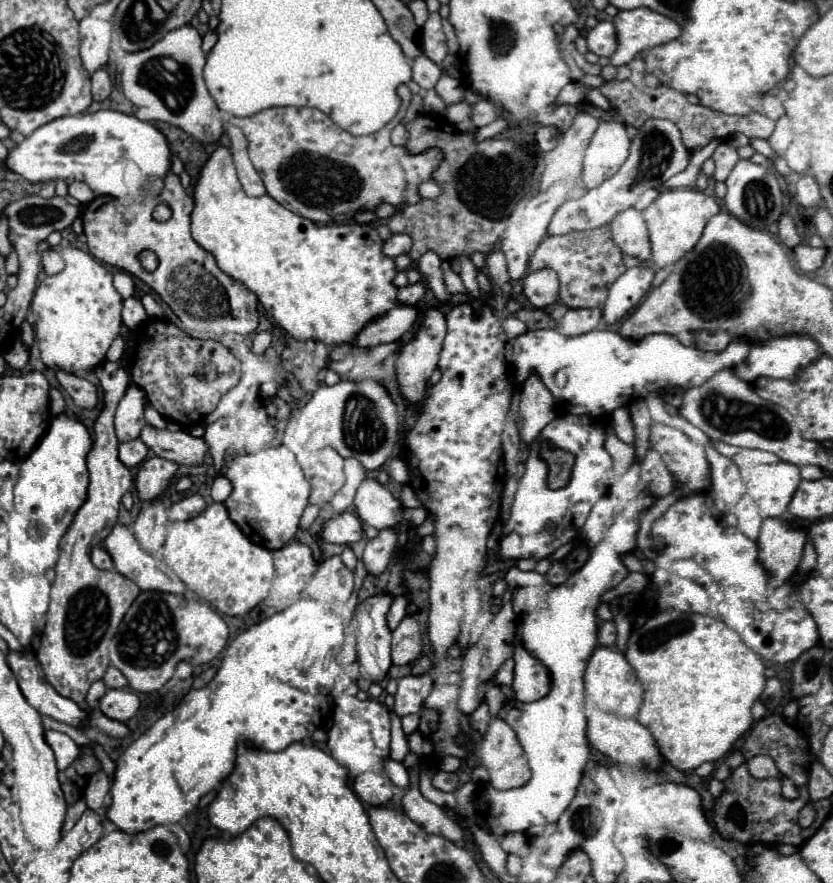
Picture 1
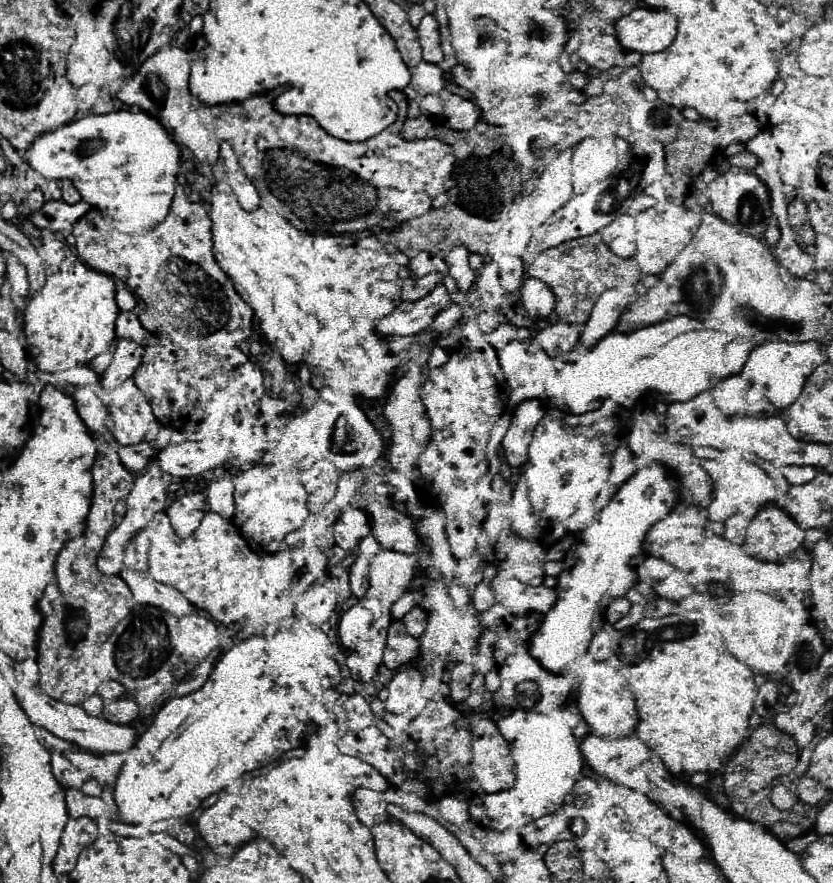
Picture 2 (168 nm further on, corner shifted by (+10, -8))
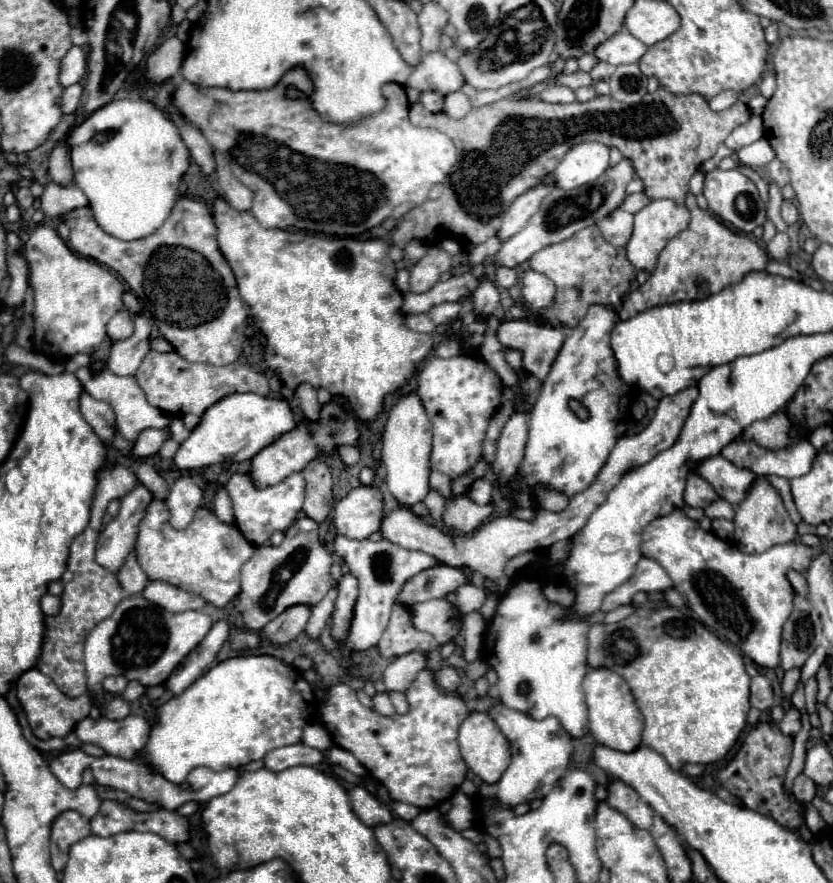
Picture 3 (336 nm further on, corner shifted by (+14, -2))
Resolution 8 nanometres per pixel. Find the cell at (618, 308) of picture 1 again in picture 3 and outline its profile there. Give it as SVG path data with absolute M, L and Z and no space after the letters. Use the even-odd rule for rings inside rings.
M592 304L582 322L568 332L530 412L526 454L520 466L520 474L530 488L548 488L572 498L586 490L606 464L610 450L618 440L618 398L624 390L624 382L616 374L616 360L610 348L610 330L614 324L614 308ZM570 398L580 400L588 408L590 416L586 420L580 420L570 410Z

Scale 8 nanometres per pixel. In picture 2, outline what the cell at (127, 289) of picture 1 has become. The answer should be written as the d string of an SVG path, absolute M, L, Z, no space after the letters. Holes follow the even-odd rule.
M124 286L116 288L116 304L118 304L120 310L132 310L134 308L134 294L132 294L132 290L128 290Z

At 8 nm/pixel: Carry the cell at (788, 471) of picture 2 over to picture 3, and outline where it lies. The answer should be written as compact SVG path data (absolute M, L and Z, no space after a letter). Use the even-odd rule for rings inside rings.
M734 440L724 448L722 454L736 466L754 470L754 474L758 476L776 474L792 480L810 472L816 448L808 440L802 440L786 450L764 450L754 442Z

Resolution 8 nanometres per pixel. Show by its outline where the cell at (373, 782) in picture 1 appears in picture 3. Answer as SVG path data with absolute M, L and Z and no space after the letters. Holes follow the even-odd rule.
M354 786L348 794L350 794L352 810L366 826L376 826L382 822L390 822L394 818L390 808L384 802L380 802L376 796L372 796L364 786Z

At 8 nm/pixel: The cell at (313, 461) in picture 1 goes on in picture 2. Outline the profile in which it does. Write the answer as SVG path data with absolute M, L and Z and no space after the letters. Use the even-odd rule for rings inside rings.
M318 460L308 470L298 472L298 478L308 492L308 512L320 512L336 492L338 474L334 466L326 460Z

